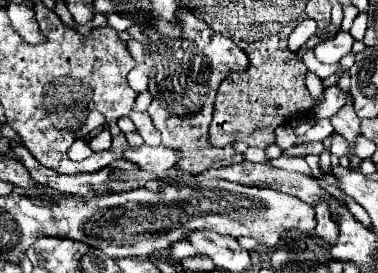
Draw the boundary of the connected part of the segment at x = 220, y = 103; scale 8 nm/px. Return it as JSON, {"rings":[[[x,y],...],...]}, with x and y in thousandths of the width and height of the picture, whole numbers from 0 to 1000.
{"rings":[[[751,110],[751,125],[709,125],[709,139],[677,139],[677,154],[646,154],[646,190],[656,190],[656,256],[646,271],[630,271],[624,293],[593,293],[577,322],[571,388],[566,388],[566,440],[556,469],[556,520],[566,535],[598,535],[614,520],[651,520],[656,535],[677,542],[709,542],[725,520],[725,476],[772,440],[778,425],[820,410],[841,374],[825,366],[804,278],[815,249],[799,227],[799,205],[788,190],[762,183],[762,132],[772,110]]]}

